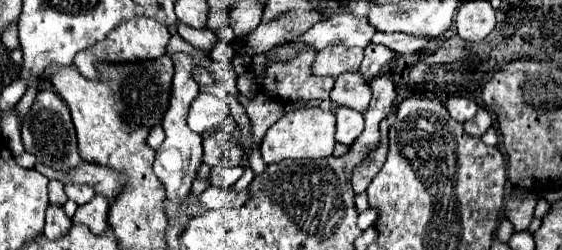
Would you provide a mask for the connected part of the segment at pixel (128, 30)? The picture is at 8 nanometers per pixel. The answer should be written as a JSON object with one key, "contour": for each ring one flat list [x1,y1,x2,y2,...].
{"contour":[[132,17,130,21,122,21,122,25,114,27,108,33,106,41,98,41,90,49,80,51,74,57,74,65,78,67,78,71,84,77,96,79,98,73,94,69,94,63,98,63,98,61,112,61,112,63,120,61,122,63,122,61,136,61,136,59,156,59,156,57,164,55,168,39,170,39,170,33,168,33,166,25,162,25,160,21,154,21,152,17]]}

